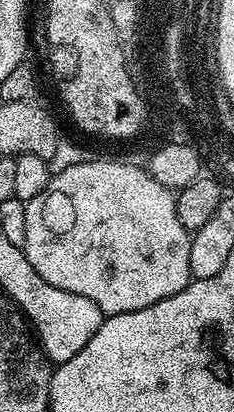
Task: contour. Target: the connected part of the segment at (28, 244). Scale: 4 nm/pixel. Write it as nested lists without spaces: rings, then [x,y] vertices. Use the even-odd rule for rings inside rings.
[[[114,157],[88,160],[81,164],[75,164],[73,168],[65,168],[65,172],[54,175],[51,183],[41,192],[41,196],[33,196],[33,200],[27,203],[25,212],[25,244],[24,254],[27,255],[29,264],[37,268],[37,276],[53,288],[61,288],[65,292],[73,292],[77,296],[85,296],[85,300],[93,300],[97,308],[105,316],[113,314],[124,314],[125,312],[137,312],[141,308],[149,308],[149,304],[157,304],[157,300],[165,300],[177,292],[181,292],[192,281],[191,269],[189,268],[189,248],[191,247],[191,234],[177,220],[177,208],[175,207],[175,194],[167,187],[157,184],[153,180],[150,169],[134,166],[131,162],[117,162]]]

